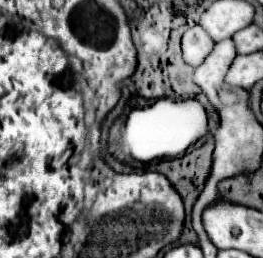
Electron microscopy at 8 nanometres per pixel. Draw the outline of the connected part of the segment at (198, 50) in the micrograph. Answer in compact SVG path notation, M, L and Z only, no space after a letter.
M195 25L195 27L191 27L191 29L183 35L181 47L183 47L183 59L185 59L189 65L197 67L197 65L201 65L201 63L207 59L209 51L213 51L215 41L213 41L199 25Z

